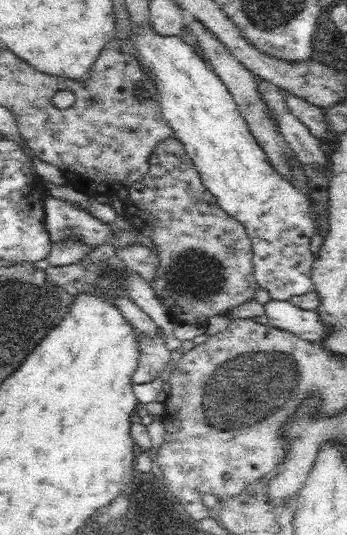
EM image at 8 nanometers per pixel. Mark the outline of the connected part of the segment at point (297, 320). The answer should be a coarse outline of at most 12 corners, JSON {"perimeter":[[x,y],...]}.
{"perimeter":[[292,301],[264,304],[270,325],[312,342],[328,327]]}

